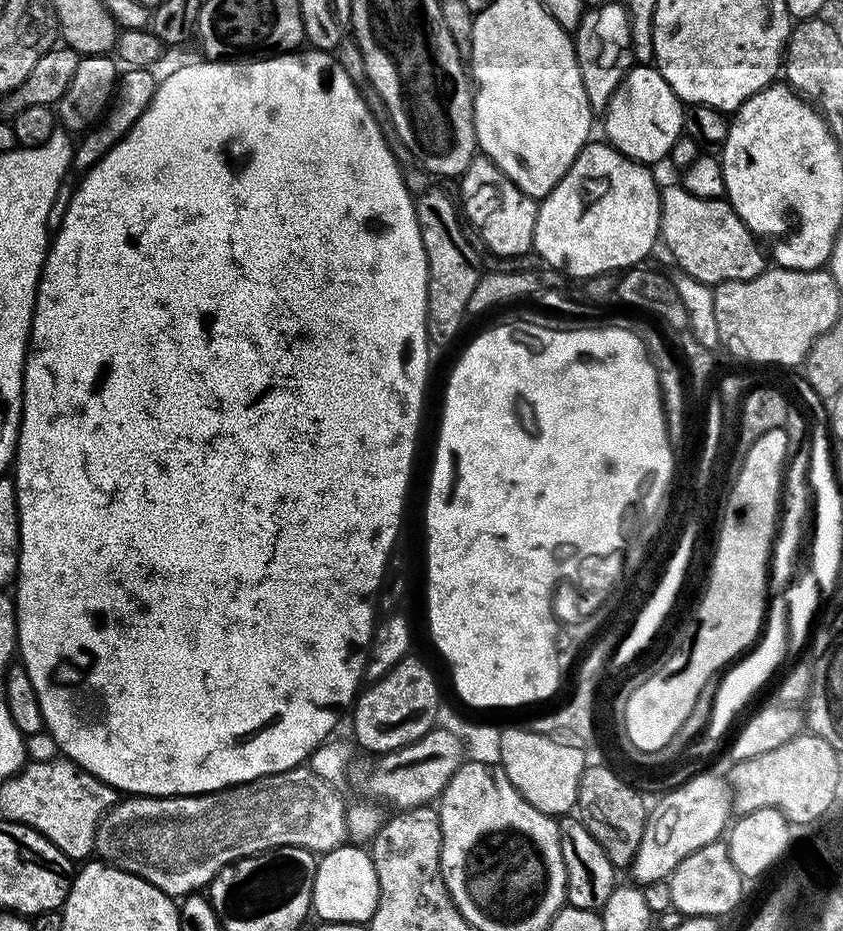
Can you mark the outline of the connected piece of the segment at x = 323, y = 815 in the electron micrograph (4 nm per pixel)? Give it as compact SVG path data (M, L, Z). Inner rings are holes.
M310 767L291 768L278 774L263 776L233 788L203 792L200 796L134 796L117 799L116 805L100 819L94 852L105 864L121 868L162 890L173 898L199 893L227 864L235 864L247 856L272 852L275 848L304 848L323 854L339 848L349 839L348 808L337 790L312 772Z

